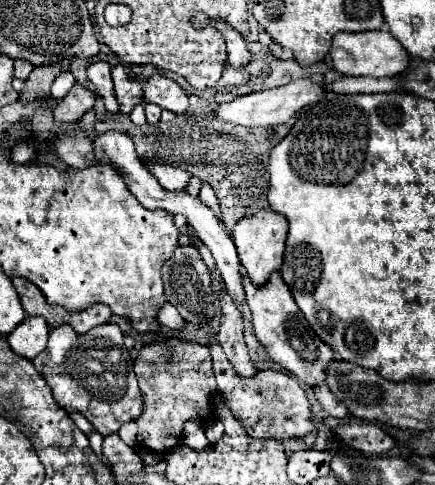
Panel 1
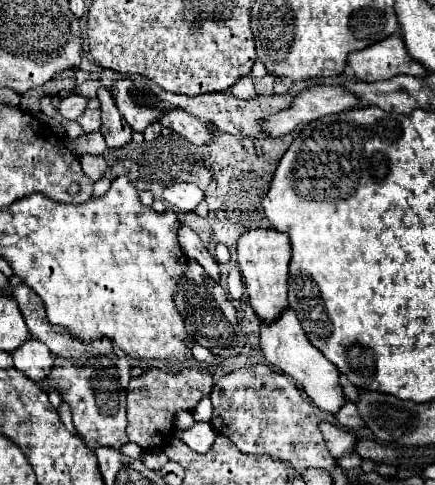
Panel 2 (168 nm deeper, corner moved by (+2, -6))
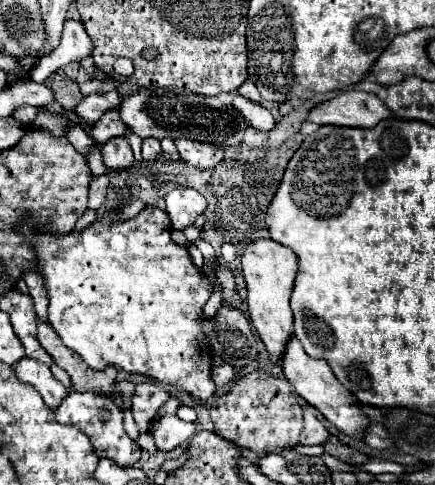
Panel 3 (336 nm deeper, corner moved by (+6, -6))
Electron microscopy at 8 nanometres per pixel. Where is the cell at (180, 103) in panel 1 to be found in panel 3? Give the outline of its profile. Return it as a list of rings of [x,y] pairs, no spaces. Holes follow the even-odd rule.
[[[177,138],[175,146],[179,150],[179,156],[185,162],[197,166],[197,168],[209,170],[209,168],[215,168],[223,160],[223,148],[207,144],[207,142],[195,142],[195,140],[189,140],[189,138]]]

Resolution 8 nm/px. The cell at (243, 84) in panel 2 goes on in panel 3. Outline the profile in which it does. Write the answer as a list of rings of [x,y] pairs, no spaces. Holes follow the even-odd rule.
[[[233,94],[233,108],[237,108],[251,126],[257,126],[261,130],[271,130],[275,126],[275,120],[273,120],[271,112],[267,108],[259,106],[257,102],[251,102],[247,98],[235,100],[235,94]]]

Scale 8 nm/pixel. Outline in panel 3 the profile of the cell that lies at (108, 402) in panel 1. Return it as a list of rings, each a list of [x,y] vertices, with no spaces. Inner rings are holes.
[[[71,390],[67,398],[61,402],[61,406],[55,410],[55,416],[59,424],[77,426],[83,434],[87,434],[99,458],[109,458],[113,462],[119,462],[119,466],[135,466],[135,462],[141,456],[141,448],[137,446],[135,440],[127,436],[123,428],[123,410],[107,394]]]

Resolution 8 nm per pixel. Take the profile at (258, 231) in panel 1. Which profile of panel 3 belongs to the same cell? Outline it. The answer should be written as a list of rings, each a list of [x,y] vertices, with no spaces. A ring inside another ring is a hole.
[[[261,238],[245,246],[241,256],[243,278],[247,282],[247,306],[249,318],[261,336],[271,360],[277,362],[281,358],[281,350],[285,350],[285,342],[293,334],[293,314],[289,308],[289,294],[297,276],[297,256],[289,246],[281,246],[271,238]]]

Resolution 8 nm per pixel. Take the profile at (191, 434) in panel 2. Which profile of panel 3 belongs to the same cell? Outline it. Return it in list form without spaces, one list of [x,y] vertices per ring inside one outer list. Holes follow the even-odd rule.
[[[161,416],[153,422],[153,438],[159,450],[173,450],[185,440],[193,438],[197,432],[197,422],[185,422],[177,416]]]

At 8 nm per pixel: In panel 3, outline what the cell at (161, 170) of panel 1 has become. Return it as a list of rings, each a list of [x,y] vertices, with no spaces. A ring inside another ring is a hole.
[[[175,188],[165,196],[167,214],[175,230],[185,230],[205,212],[205,198],[193,188]]]

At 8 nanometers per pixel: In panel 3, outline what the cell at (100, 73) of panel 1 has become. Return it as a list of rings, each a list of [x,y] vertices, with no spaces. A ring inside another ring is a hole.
[[[117,136],[117,138],[111,138],[109,142],[105,142],[101,146],[101,152],[103,152],[103,162],[107,168],[121,170],[121,168],[129,168],[133,164],[131,146],[129,146],[127,138],[123,138],[123,136]]]

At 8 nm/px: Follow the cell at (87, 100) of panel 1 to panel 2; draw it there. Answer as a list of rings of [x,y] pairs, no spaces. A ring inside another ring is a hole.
[[[93,98],[83,112],[83,116],[77,120],[85,132],[99,132],[101,130],[101,104],[97,98]]]

